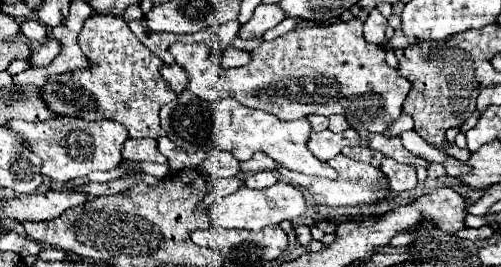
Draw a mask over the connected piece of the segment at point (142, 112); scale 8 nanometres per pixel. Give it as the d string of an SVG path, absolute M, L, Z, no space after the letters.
M90 16L80 30L78 44L88 56L92 68L52 76L44 84L42 94L48 108L60 116L74 116L82 120L100 120L102 110L102 118L124 124L130 138L164 136L158 112L166 102L176 98L168 82L160 76L160 66L164 62L140 44L120 16Z

